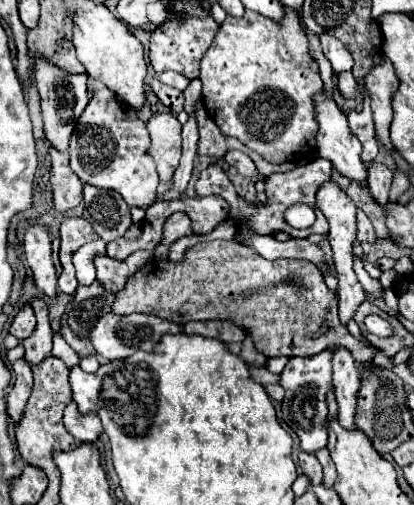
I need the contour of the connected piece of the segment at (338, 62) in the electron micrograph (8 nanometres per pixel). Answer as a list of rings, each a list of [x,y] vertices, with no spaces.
[[[329,32],[321,34],[321,48],[323,48],[325,56],[331,60],[333,70],[337,74],[353,68],[353,56],[351,56],[351,52],[345,48],[345,44],[341,44],[341,40],[337,40],[335,36],[329,36]]]

